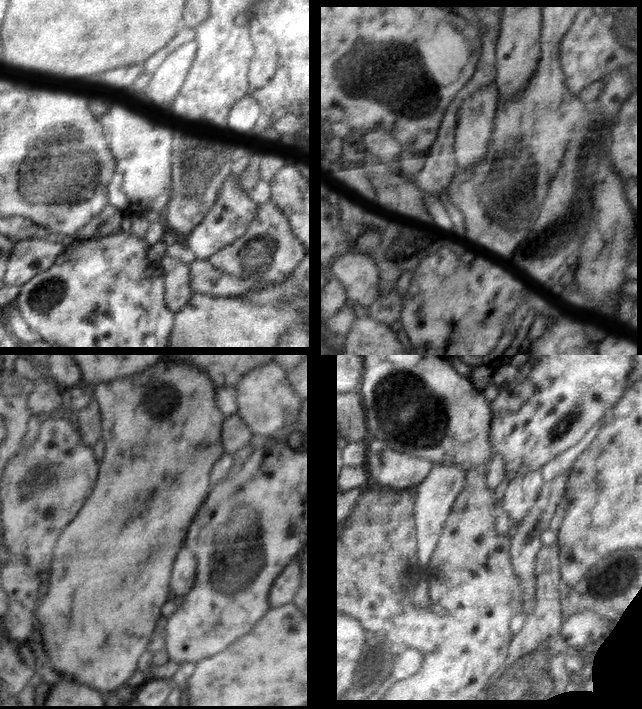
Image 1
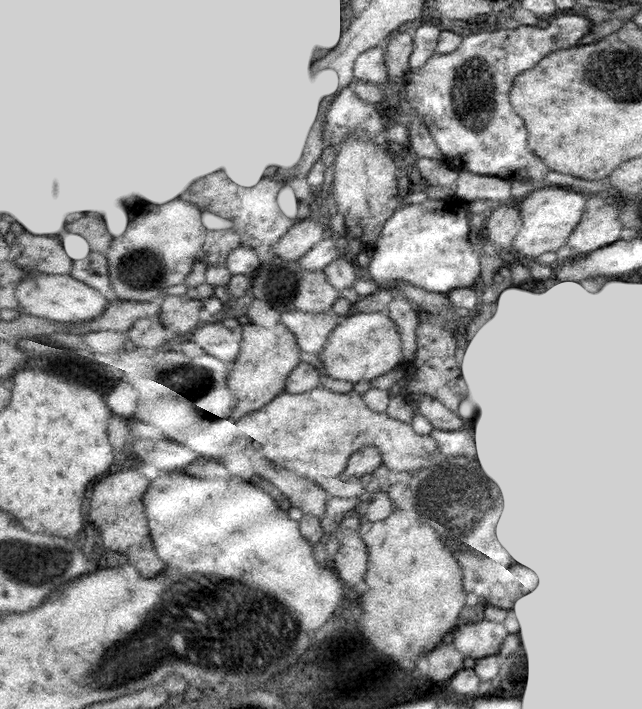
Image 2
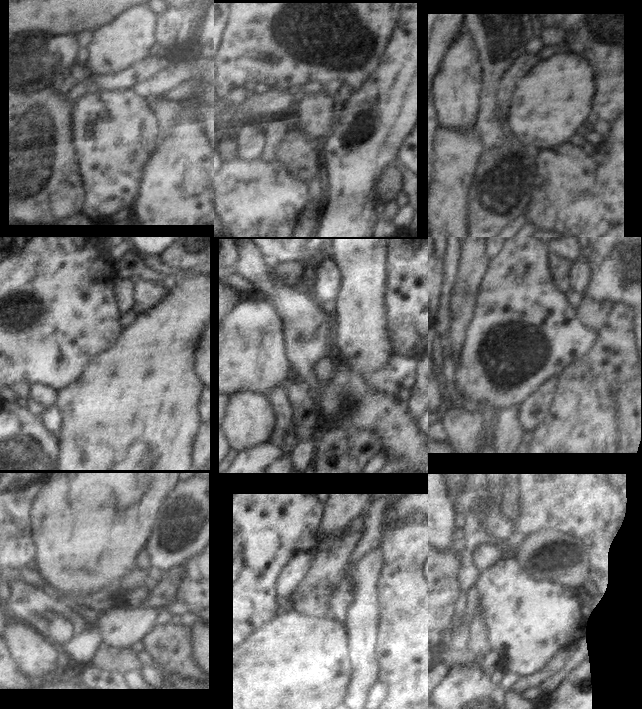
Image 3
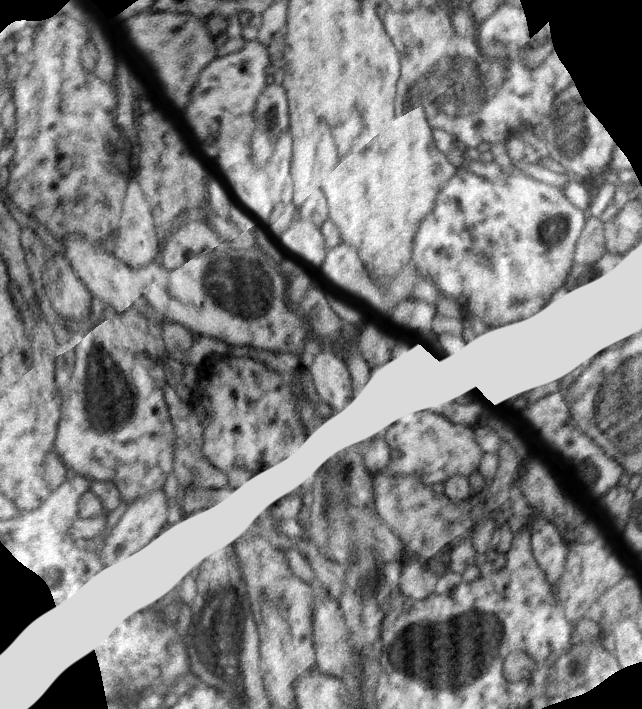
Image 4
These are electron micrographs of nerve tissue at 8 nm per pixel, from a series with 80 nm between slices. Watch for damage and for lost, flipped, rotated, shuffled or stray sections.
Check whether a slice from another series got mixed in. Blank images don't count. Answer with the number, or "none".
2

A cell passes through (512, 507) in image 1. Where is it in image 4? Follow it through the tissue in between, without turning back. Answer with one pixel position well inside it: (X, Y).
(71, 299)

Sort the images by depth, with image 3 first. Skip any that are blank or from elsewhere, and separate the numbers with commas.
3, 4, 1

